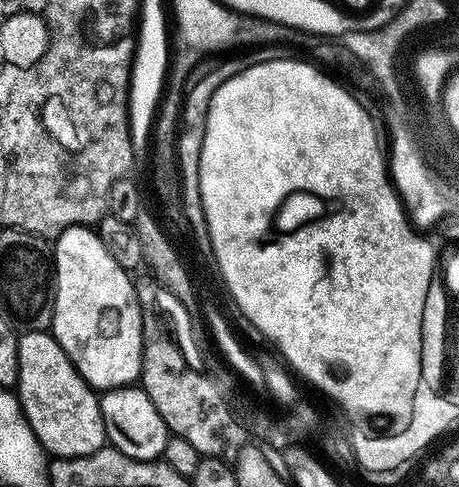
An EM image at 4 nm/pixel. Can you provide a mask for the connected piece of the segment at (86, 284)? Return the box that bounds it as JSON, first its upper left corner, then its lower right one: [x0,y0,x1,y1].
[50,225,144,392]

